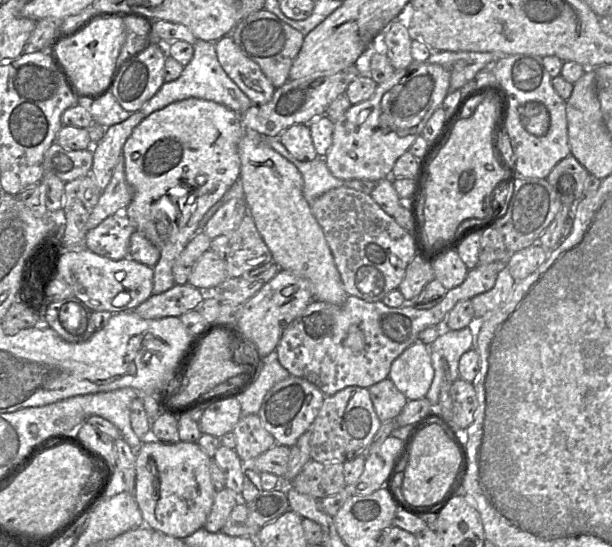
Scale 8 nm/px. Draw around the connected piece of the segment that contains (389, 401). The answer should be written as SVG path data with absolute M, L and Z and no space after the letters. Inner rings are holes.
M388 378L372 385L368 391L381 423L396 419L408 402Z

